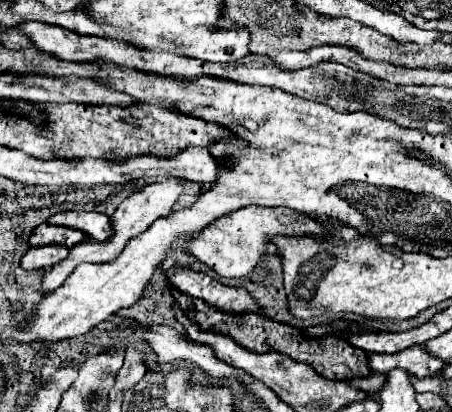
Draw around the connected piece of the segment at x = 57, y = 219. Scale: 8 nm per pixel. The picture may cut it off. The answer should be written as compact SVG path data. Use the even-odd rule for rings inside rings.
M62 211L56 213L48 219L50 225L60 225L60 227L70 227L86 233L88 237L96 241L104 241L112 235L110 227L110 217L102 213L84 213L84 211Z

